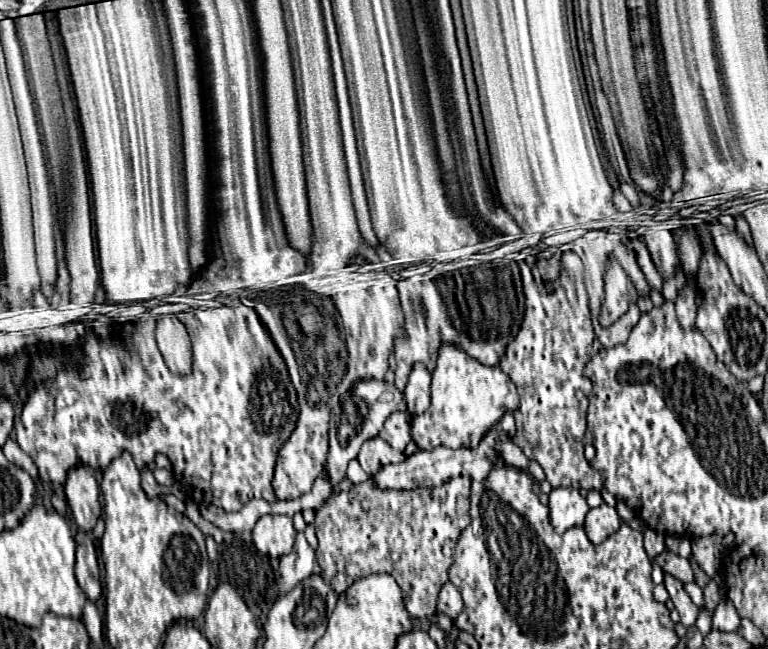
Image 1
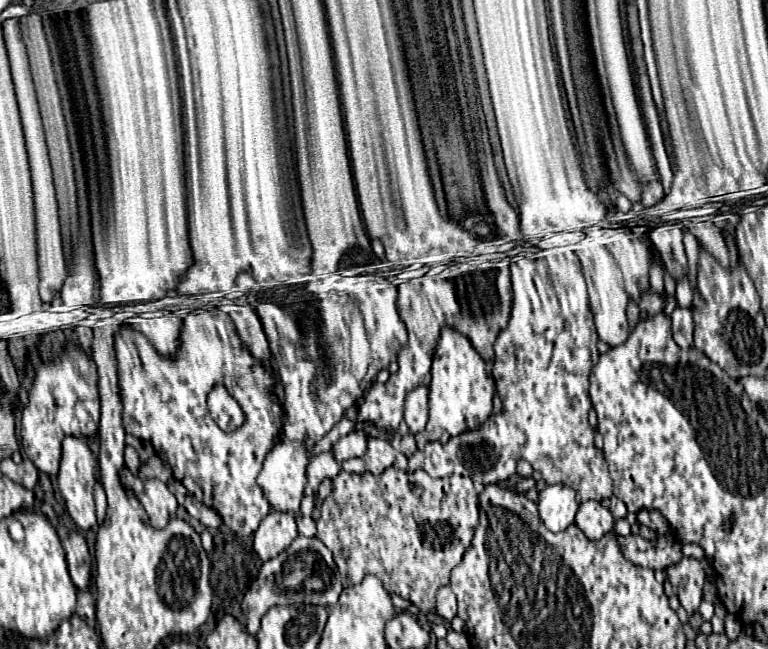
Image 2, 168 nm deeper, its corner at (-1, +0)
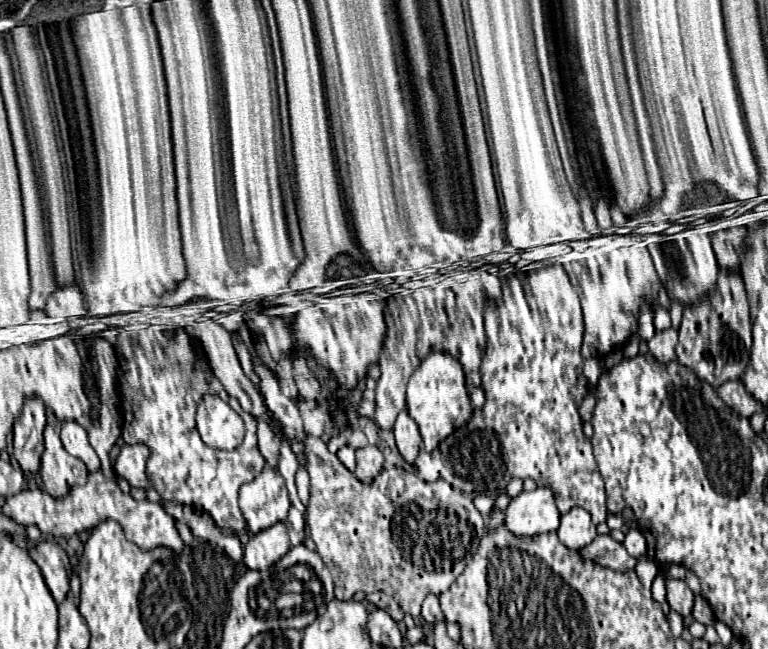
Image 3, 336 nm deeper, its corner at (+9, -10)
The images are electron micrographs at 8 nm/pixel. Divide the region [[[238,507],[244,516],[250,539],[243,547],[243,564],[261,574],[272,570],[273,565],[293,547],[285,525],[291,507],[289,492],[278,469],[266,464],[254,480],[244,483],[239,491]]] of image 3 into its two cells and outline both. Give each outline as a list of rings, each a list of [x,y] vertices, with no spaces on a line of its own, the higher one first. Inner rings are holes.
[[[266,464],[254,480],[244,483],[239,491],[238,507],[249,535],[280,522],[286,523],[291,504],[285,480],[278,469]]]
[[[283,522],[249,535],[249,539],[243,547],[243,564],[261,574],[272,570],[273,565],[293,547]]]

